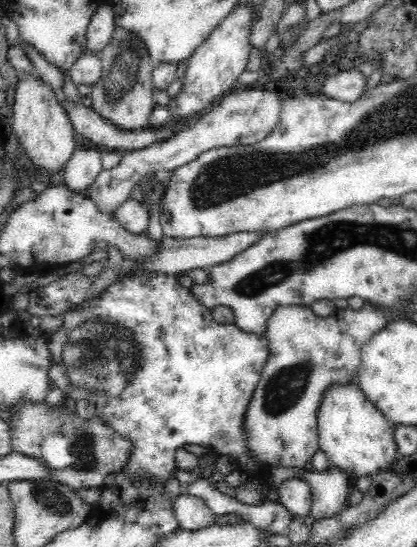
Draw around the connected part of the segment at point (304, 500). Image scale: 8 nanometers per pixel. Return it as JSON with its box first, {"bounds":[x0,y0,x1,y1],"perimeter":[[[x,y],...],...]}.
{"bounds":[277,478,311,520],"perimeter":[[[290,478],[277,488],[280,503],[296,520],[307,519],[311,506],[311,488],[305,479]]]}

